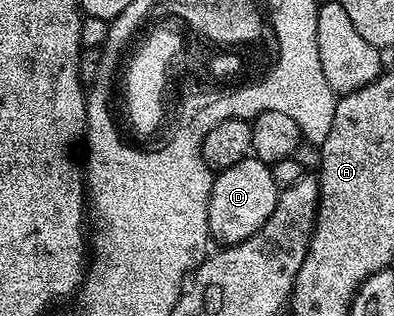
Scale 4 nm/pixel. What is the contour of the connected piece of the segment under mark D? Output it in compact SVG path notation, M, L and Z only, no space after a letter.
M245 156L236 166L217 173L208 202L208 226L210 235L219 245L239 244L252 238L268 222L272 210L276 210L278 183L272 178L272 167L257 156Z

